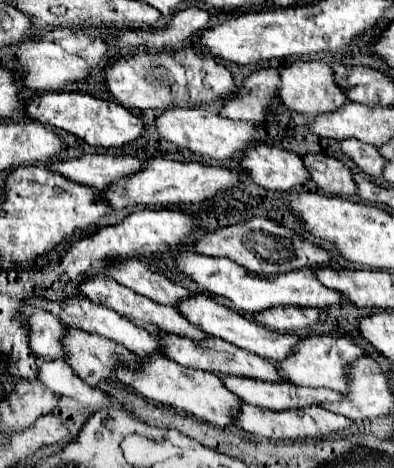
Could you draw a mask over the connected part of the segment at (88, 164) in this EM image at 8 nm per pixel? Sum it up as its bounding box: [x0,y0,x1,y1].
[47,154,143,190]

